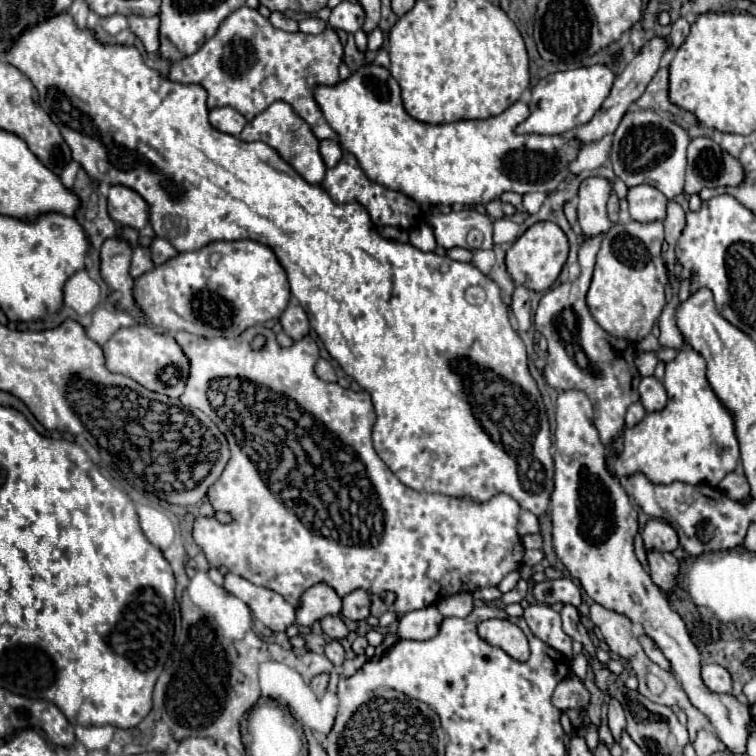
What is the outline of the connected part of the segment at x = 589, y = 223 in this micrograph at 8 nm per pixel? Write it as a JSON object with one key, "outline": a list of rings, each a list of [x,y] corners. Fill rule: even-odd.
{"outline":[[[590,177],[582,181],[578,191],[578,225],[584,239],[606,233],[612,223],[606,215],[606,201],[610,195],[610,183],[600,177]]]}

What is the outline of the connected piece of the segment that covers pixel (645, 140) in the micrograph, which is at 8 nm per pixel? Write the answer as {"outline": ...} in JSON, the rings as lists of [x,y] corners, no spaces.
{"outline":[[[628,111],[614,131],[610,161],[616,177],[624,181],[626,187],[638,187],[646,183],[660,189],[668,199],[676,199],[684,193],[688,143],[688,133],[678,123],[672,123],[656,111]]]}

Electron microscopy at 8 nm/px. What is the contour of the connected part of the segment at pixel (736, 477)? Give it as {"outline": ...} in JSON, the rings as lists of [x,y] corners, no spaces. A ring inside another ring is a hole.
{"outline":[[[738,467],[736,471],[728,473],[728,475],[720,481],[718,487],[720,487],[726,495],[730,495],[730,499],[734,499],[734,501],[744,499],[744,497],[748,495],[748,491],[750,491],[750,485],[746,483],[746,477],[744,477],[744,473],[742,473],[740,467]]]}

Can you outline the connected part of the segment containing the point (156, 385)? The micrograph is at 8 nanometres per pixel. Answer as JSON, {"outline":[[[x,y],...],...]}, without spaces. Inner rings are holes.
{"outline":[[[134,325],[134,327],[120,327],[104,345],[104,359],[106,369],[112,373],[126,375],[140,383],[142,387],[178,399],[184,391],[188,379],[188,359],[182,353],[180,345],[174,337],[154,331],[150,325]]]}

